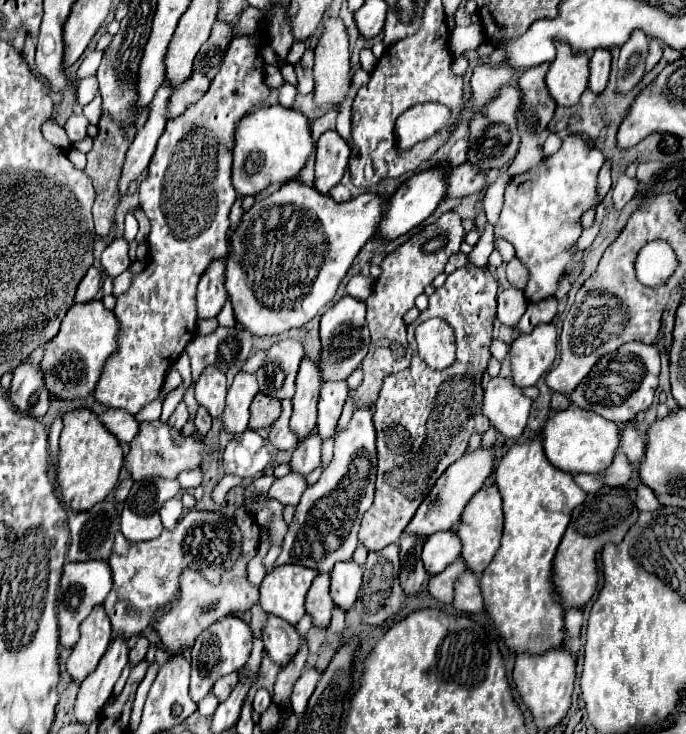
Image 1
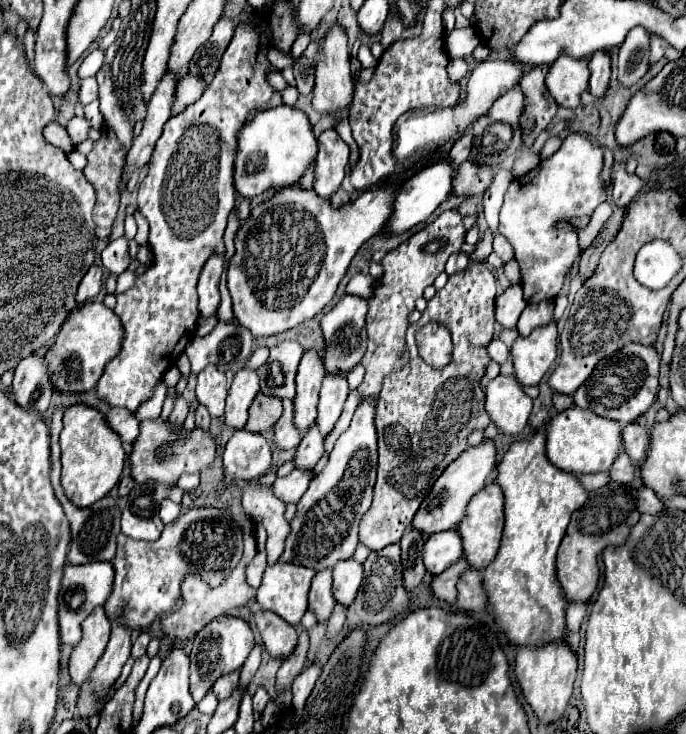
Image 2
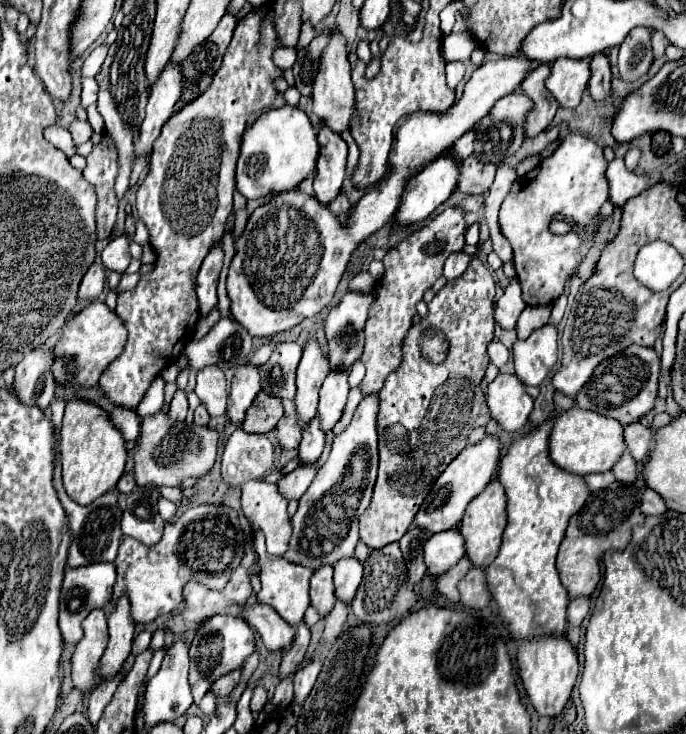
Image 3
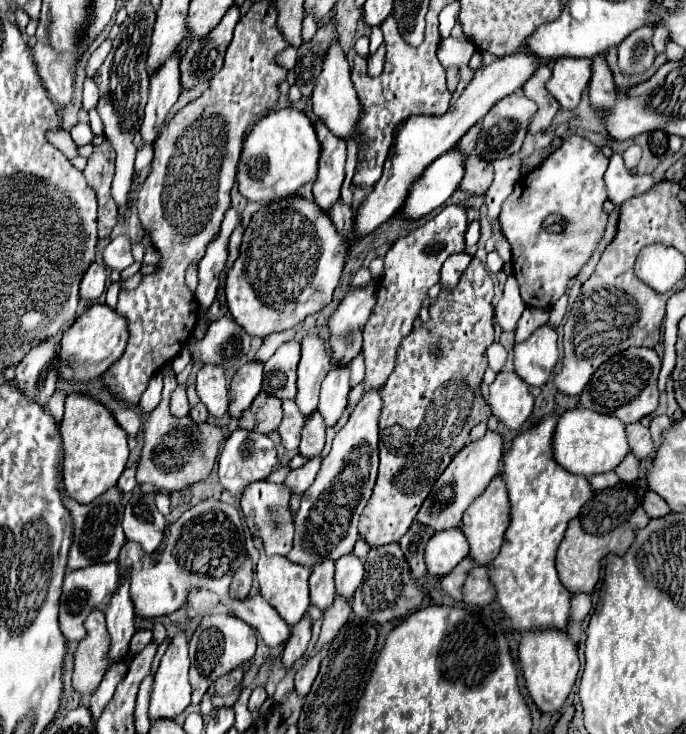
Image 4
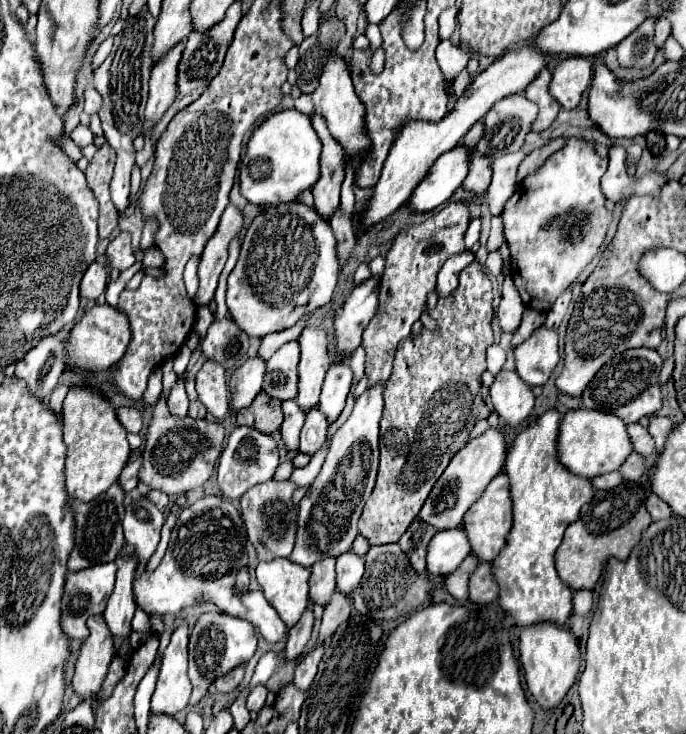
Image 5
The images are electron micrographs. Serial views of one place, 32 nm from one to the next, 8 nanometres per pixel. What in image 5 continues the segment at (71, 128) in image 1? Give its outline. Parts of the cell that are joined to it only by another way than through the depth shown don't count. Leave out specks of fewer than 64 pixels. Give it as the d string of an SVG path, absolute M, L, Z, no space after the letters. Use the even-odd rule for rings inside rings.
M78 124L78 126L72 130L70 138L72 138L80 148L84 148L84 146L88 146L88 144L94 142L94 134L92 134L92 130L90 130L88 126L84 126L84 124Z

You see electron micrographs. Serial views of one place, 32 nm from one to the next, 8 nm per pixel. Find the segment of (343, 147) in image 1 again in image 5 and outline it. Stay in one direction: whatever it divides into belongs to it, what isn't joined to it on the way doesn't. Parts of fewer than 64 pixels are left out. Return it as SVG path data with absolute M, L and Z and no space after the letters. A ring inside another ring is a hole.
M322 116L312 118L312 126L322 140L322 160L320 160L320 180L314 184L314 206L320 212L320 216L330 218L340 202L340 186L344 180L344 148L336 144L332 134L326 128L326 122Z

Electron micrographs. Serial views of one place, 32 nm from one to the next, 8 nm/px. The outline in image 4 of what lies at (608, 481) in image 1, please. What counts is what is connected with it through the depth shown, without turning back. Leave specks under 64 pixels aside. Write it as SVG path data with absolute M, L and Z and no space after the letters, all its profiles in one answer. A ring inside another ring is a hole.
M626 454L614 472L620 476L622 482L636 482L640 474L640 460L636 460L634 454Z

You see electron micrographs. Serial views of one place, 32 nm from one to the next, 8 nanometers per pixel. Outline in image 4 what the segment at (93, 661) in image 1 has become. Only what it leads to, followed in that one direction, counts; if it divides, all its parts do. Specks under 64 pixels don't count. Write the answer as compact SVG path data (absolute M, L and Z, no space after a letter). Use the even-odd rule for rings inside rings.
M92 612L84 622L86 638L80 640L74 652L74 672L72 686L82 696L90 696L106 672L106 654L110 648L110 636L104 624L104 612Z

